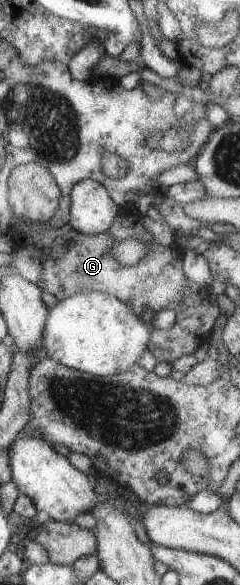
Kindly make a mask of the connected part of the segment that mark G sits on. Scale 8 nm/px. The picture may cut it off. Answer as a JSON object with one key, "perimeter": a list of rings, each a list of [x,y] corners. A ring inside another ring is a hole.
{"perimeter":[[[118,214],[109,230],[98,235],[86,235],[77,232],[71,226],[58,229],[42,229],[43,236],[31,236],[29,244],[39,244],[42,248],[42,270],[44,276],[40,281],[41,290],[50,292],[59,301],[79,293],[99,291],[121,302],[127,303],[138,317],[148,325],[154,321],[155,314],[163,309],[176,312],[176,321],[169,329],[153,328],[148,351],[157,361],[172,363],[181,356],[193,354],[195,350],[205,345],[212,338],[211,331],[215,320],[220,314],[218,306],[212,304],[214,297],[211,288],[202,287],[191,282],[182,269],[183,251],[175,248],[165,248],[153,240],[153,235],[146,229],[146,218],[137,216],[123,216]],[[133,237],[149,243],[149,252],[140,260],[139,264],[125,266],[112,255],[112,247],[117,241]],[[57,238],[66,240],[67,250],[58,258],[51,255],[51,246]]]}

